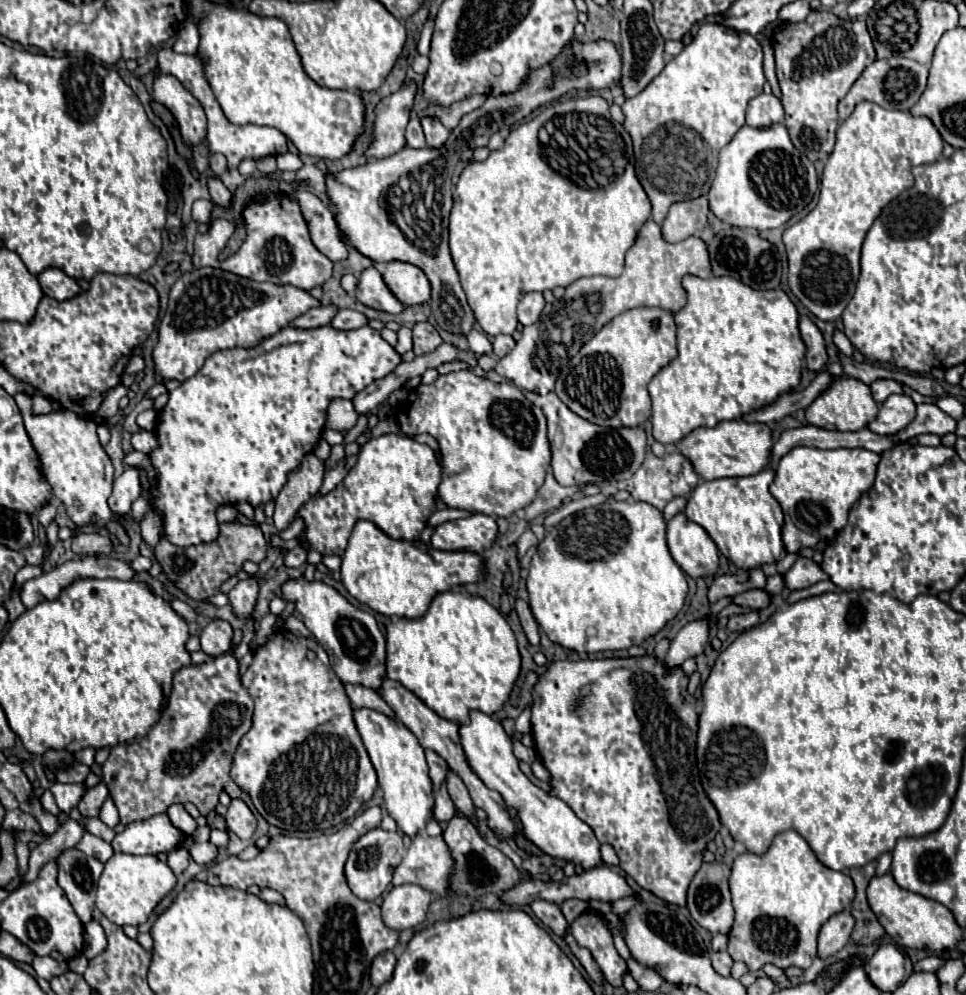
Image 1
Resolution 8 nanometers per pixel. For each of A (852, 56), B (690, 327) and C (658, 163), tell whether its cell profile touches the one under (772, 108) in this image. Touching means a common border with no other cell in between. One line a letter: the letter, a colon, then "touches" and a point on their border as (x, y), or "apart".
A: touches (783, 110)
B: apart
C: touches (747, 105)

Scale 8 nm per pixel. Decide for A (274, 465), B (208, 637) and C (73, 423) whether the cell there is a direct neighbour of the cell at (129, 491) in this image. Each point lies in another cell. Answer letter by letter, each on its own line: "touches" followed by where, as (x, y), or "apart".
A: touches (140, 479)
B: apart
C: touches (109, 505)

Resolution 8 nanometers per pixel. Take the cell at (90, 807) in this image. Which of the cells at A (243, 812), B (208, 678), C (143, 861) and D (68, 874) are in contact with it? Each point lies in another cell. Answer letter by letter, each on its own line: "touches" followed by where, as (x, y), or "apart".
A: apart
B: touches (106, 785)
C: apart
D: apart

